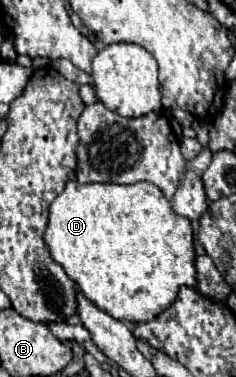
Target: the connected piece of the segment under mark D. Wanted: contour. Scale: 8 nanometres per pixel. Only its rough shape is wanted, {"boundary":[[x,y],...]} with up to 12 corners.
{"boundary":[[69,179],[45,243],[143,323],[195,287],[193,228],[153,183]]}

